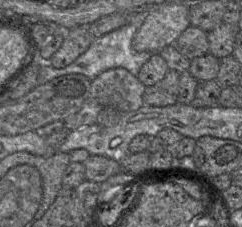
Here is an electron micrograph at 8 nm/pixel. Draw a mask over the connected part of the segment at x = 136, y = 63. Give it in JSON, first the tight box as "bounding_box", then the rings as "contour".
{"bounding_box":[37,16,151,85],"contour":[[[132,16],[132,20],[99,38],[94,38],[89,48],[80,55],[73,63],[65,68],[54,68],[50,64],[50,60],[41,61],[39,63],[39,73],[37,78],[37,85],[49,82],[57,77],[68,74],[81,74],[92,80],[101,73],[116,68],[122,68],[130,72],[132,75],[137,76],[141,67],[150,59],[151,53],[137,52],[132,48],[132,40],[141,26],[142,16]]]}

